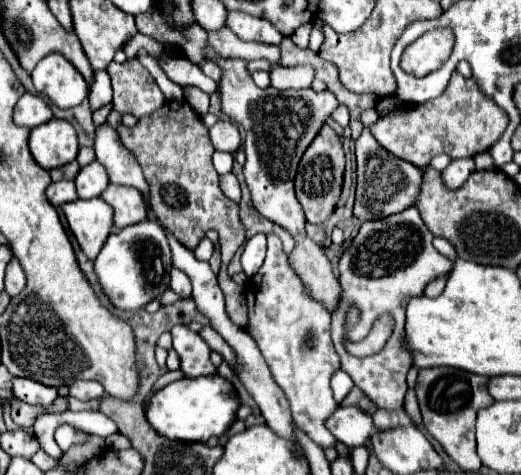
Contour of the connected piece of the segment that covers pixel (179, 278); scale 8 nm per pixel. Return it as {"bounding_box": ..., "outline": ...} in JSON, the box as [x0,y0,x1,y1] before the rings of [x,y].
{"bounding_box":[170,269,192,299],"outline":[[[172,269],[170,277],[172,277],[172,281],[170,281],[172,291],[174,291],[176,295],[180,295],[180,297],[184,297],[184,299],[188,299],[188,297],[190,297],[190,293],[192,293],[192,287],[190,287],[190,283],[188,283],[188,275],[184,275],[182,271]]]}

